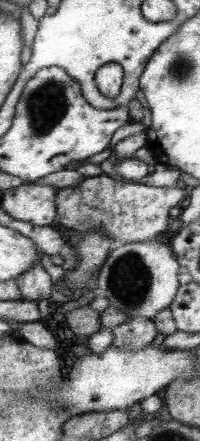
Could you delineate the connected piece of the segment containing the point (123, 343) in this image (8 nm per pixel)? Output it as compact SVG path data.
M131 318L112 329L111 345L139 351L142 347L150 345L155 335L157 332L151 319Z

